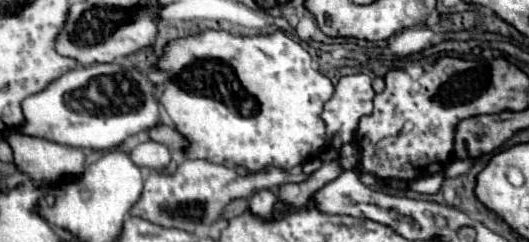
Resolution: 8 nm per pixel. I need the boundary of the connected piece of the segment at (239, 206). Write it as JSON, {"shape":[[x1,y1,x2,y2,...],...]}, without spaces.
{"shape":[[236,199,236,201,226,205,226,209,222,211,222,219,232,219,232,217,240,215,244,209,246,209,246,201,244,199]]}

